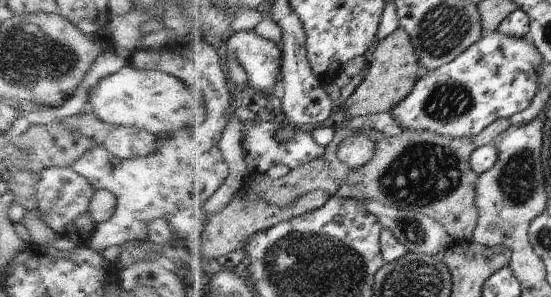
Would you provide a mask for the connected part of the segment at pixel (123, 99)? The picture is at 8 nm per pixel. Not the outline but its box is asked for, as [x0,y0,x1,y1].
[89,64,208,135]

